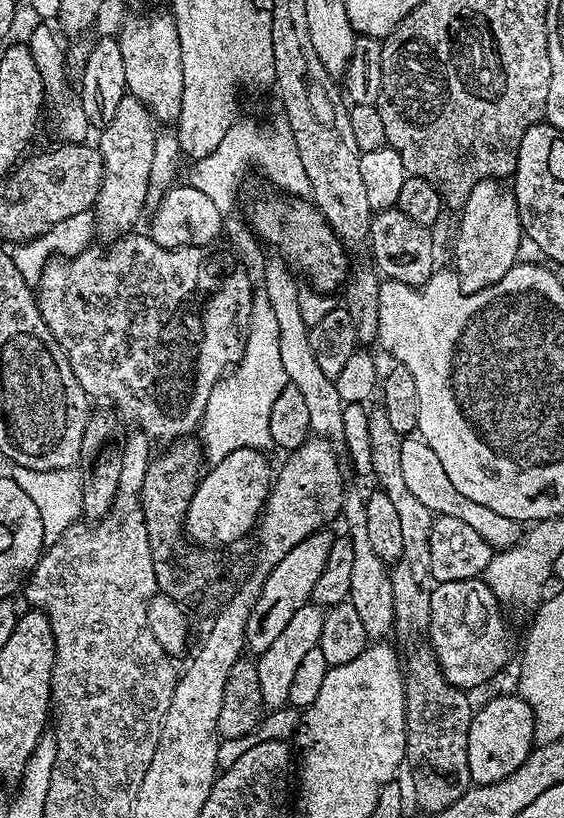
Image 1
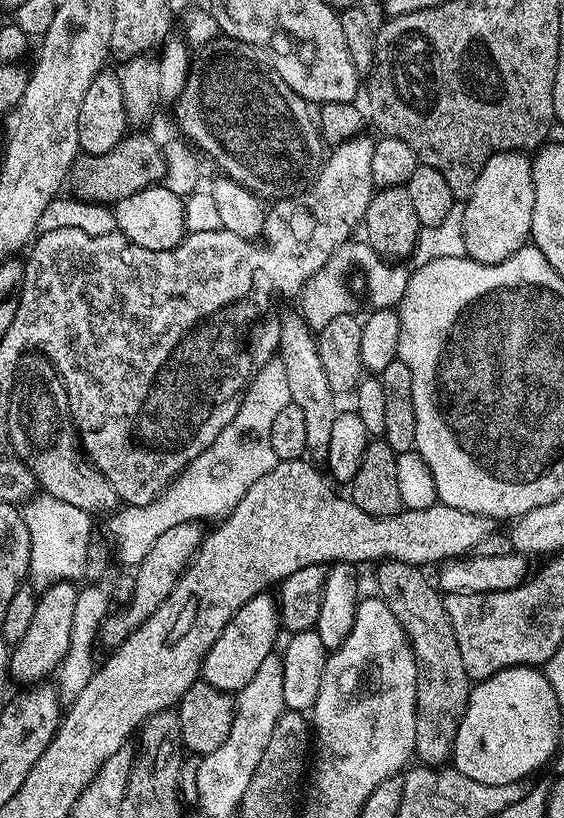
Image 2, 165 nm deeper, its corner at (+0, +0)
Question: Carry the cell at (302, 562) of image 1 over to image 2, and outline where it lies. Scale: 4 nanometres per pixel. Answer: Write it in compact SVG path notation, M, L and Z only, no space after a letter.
M261 594L250 598L246 606L242 606L230 618L230 622L218 634L218 642L210 646L210 650L204 659L202 669L202 680L216 687L218 691L238 694L254 678L258 671L258 666L262 666L262 661L273 655L276 644L276 635L282 632L278 604L275 599L271 600L271 595Z

